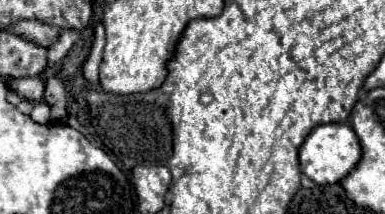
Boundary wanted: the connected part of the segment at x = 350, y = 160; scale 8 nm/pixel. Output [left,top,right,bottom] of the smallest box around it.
[299,124,359,184]

